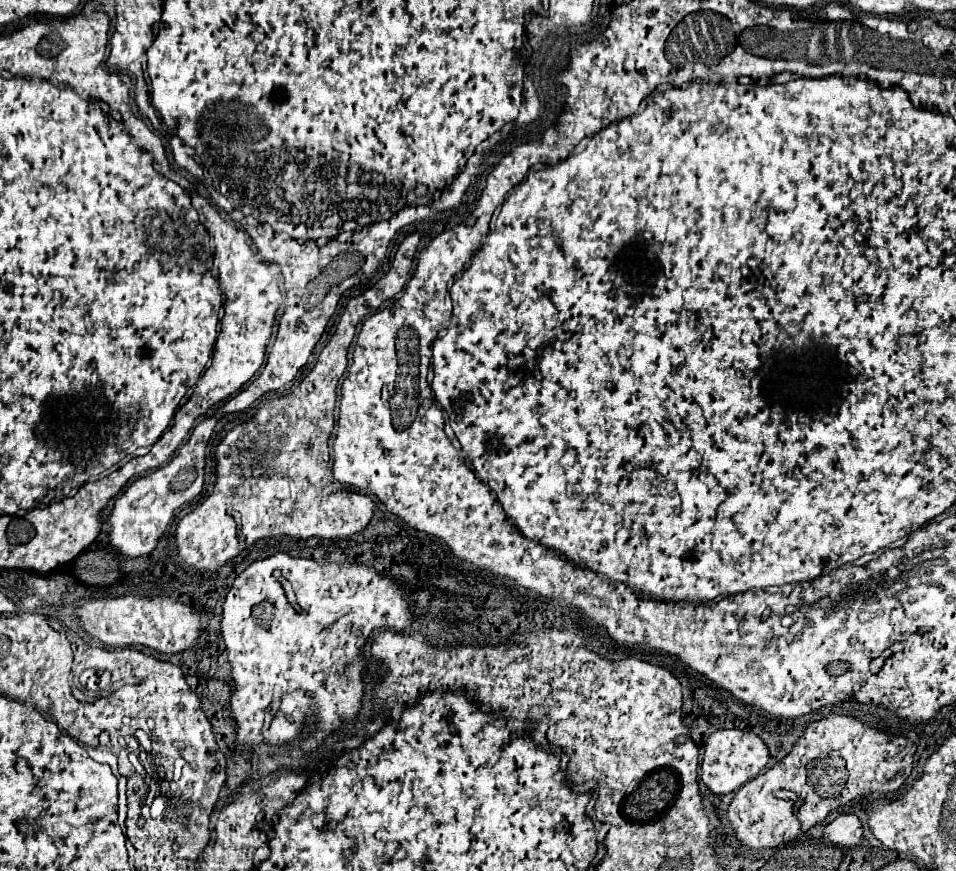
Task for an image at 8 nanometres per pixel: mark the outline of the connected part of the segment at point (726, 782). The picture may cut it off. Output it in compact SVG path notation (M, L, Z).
M717 729L707 739L707 753L703 753L701 763L701 779L709 787L709 791L713 791L715 795L723 795L755 779L767 763L769 763L769 751L755 733L741 729Z

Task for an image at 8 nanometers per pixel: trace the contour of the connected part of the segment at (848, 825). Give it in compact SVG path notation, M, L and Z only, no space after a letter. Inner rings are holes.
M841 813L833 823L825 827L823 839L831 841L839 849L849 851L851 847L857 847L863 839L863 825L857 815L845 815Z

